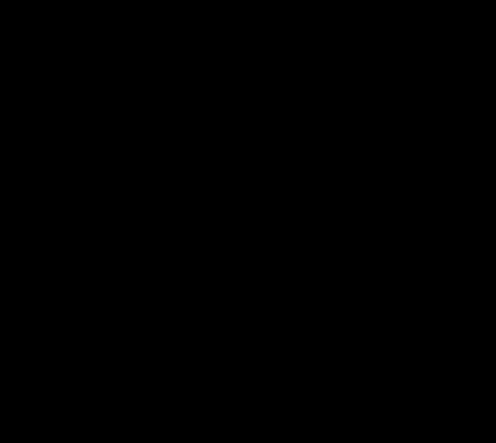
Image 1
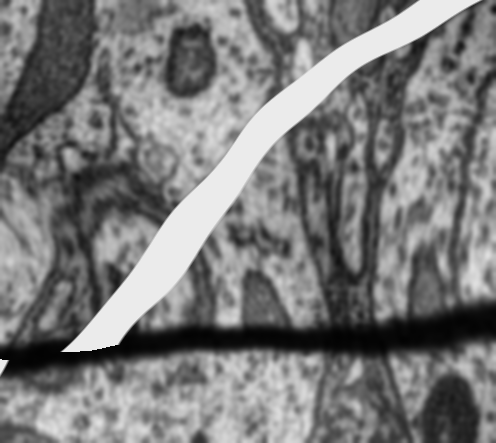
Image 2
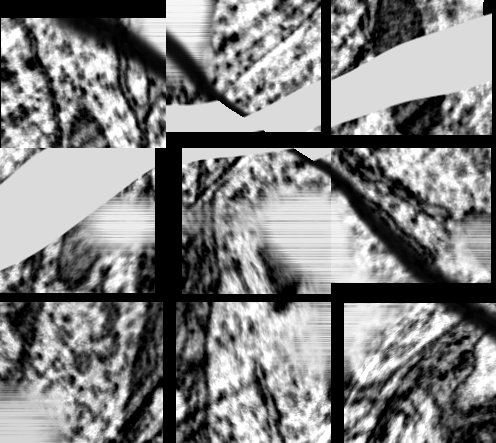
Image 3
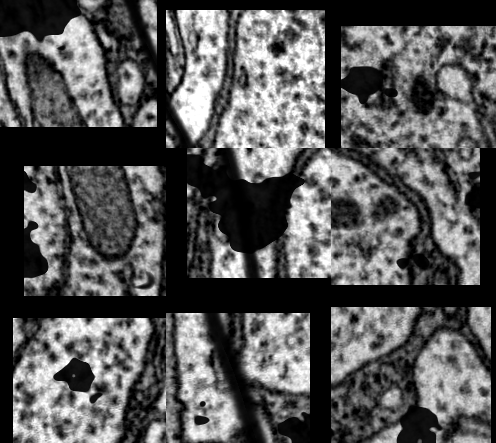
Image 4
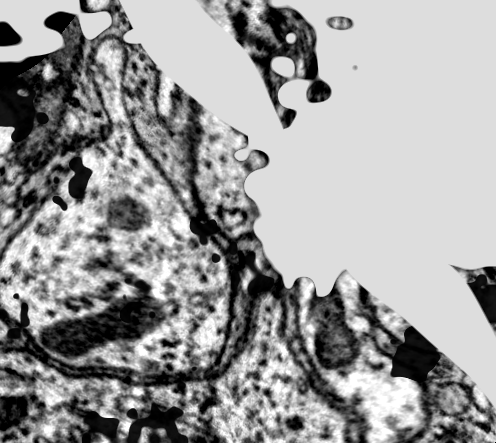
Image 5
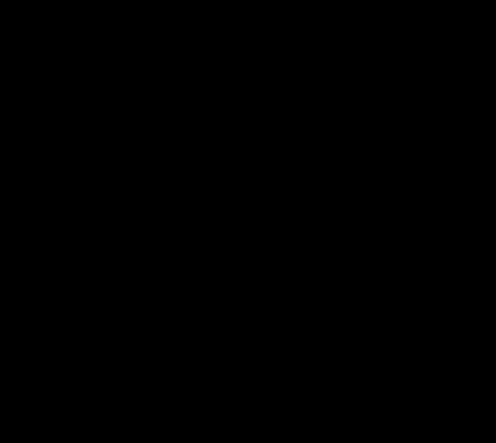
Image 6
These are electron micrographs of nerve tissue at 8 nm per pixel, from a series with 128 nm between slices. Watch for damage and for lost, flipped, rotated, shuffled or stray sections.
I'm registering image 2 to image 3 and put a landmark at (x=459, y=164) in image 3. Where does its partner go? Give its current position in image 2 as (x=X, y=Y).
(x=0, y=119)

